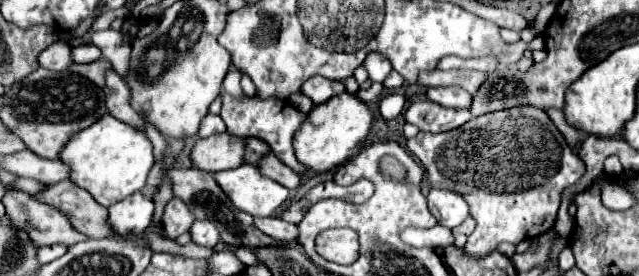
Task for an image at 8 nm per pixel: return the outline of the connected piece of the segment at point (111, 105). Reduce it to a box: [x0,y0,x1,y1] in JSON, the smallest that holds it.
[103,68,145,134]

